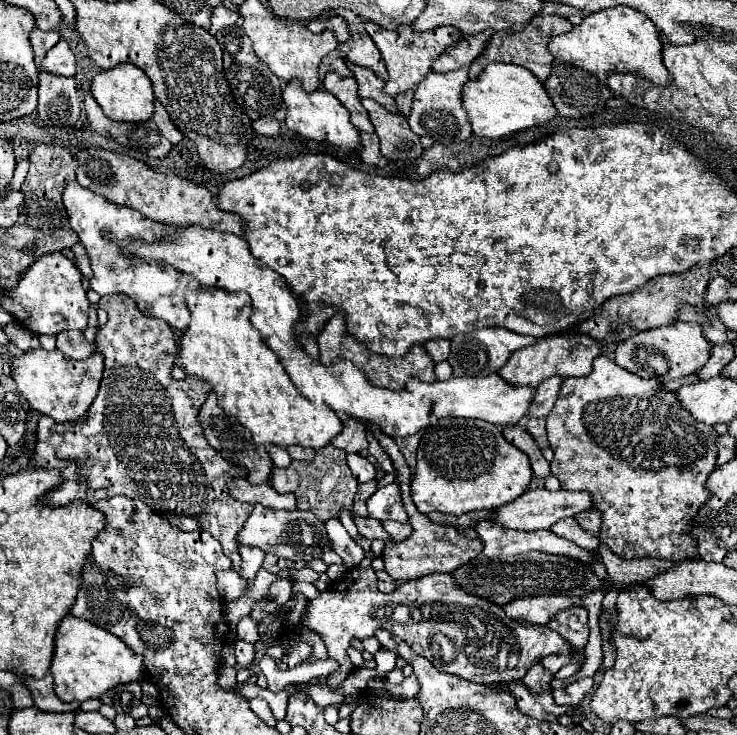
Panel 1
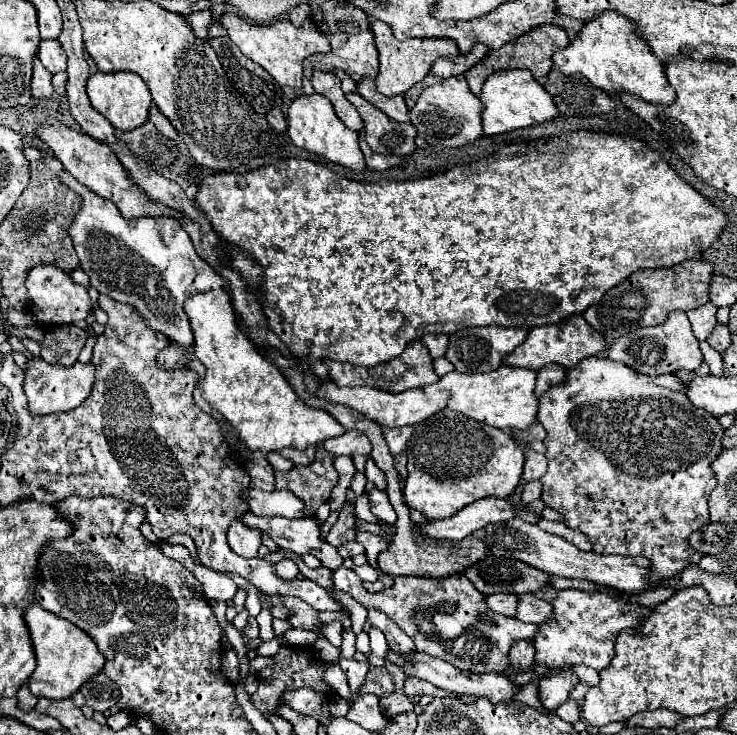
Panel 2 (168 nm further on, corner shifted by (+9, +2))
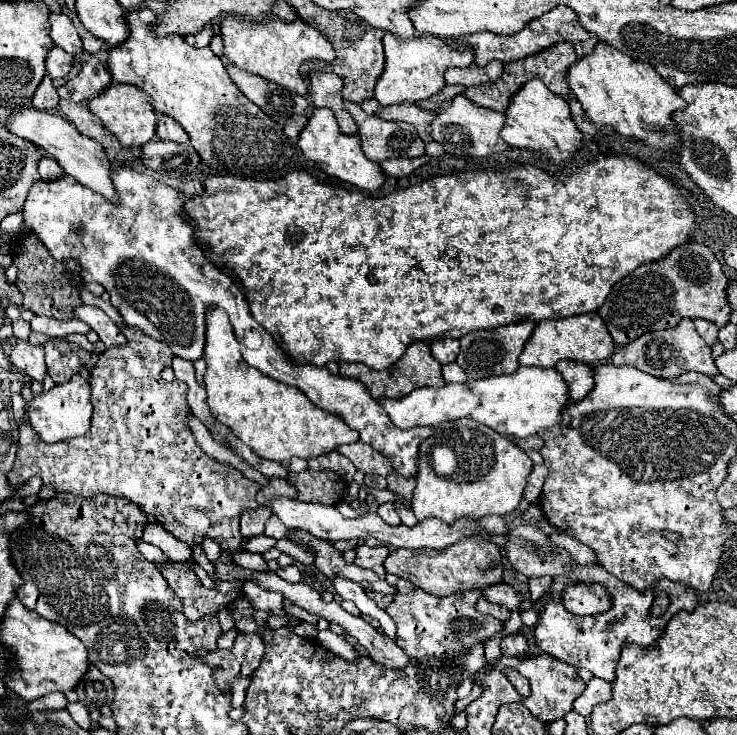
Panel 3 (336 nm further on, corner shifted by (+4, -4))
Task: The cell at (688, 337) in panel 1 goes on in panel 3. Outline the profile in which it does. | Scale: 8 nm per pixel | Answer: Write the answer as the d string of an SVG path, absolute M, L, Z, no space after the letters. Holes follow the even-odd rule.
M681 320L675 328L671 330L661 330L661 332L647 332L643 336L639 336L635 342L627 344L627 346L621 346L611 362L615 366L623 366L623 364L629 364L629 366L635 366L647 374L653 374L657 378L675 378L687 370L693 370L693 372L701 372L701 374L707 374L707 376L715 376L719 374L717 366L715 366L715 360L711 356L711 348L697 336L697 330L693 326L693 320Z

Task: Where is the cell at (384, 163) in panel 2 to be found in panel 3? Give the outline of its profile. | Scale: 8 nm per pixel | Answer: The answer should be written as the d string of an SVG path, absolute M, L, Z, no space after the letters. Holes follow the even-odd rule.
M427 154L419 156L419 158L391 158L391 160L383 160L381 166L387 176L407 176L413 170L417 170L419 166L427 164L429 160L431 158Z

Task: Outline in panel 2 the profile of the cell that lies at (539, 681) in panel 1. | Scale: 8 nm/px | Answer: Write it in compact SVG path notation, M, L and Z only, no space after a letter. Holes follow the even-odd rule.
M516 642L510 648L510 666L516 672L530 670L534 666L534 654L536 654L536 650L534 650L532 642Z

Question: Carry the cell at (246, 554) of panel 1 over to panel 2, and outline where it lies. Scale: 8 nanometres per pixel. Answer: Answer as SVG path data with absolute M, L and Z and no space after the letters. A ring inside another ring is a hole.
M238 518L234 524L230 524L228 528L228 544L230 548L246 558L254 558L258 556L258 548L262 544L262 538L258 534L258 530L246 530L246 526L242 526L242 520Z

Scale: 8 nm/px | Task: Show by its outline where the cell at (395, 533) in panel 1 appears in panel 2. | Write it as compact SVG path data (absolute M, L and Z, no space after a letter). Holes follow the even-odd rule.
M382 522L382 534L370 534L370 532L358 532L356 540L366 548L366 558L368 558L368 564L378 568L376 566L376 558L382 550L388 548L390 544L390 538L394 534L394 526L392 524L386 524Z

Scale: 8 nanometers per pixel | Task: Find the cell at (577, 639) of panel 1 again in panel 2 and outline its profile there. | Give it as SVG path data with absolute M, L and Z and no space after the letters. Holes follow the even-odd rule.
M520 594L518 596L518 616L522 622L532 622L532 624L544 624L554 618L554 606L546 600L536 598L534 594Z

